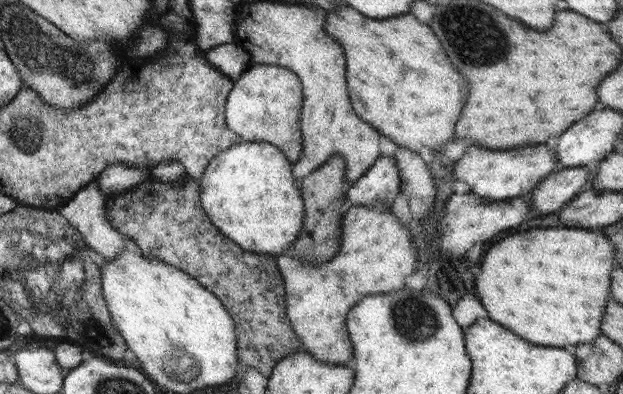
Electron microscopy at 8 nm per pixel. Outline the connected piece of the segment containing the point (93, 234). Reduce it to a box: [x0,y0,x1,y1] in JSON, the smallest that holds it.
[58,180,141,261]

